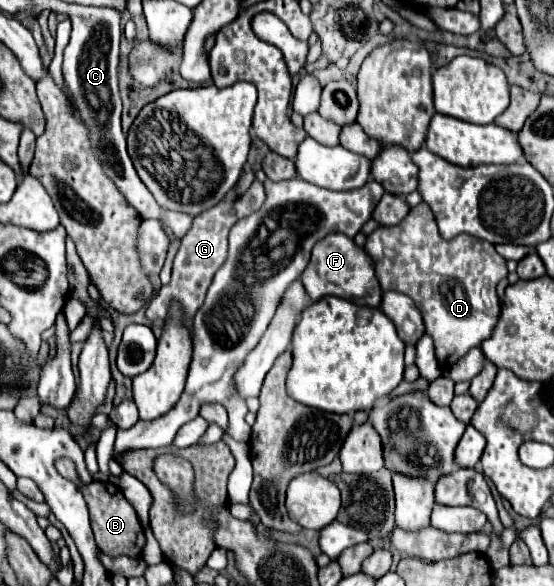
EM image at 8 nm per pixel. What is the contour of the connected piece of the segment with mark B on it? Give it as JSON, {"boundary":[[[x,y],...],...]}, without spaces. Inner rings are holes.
{"boundary":[[[68,458],[56,460],[56,470],[58,470],[66,480],[72,480],[72,482],[80,488],[80,492],[84,494],[84,500],[86,500],[88,510],[90,510],[90,522],[92,522],[96,546],[98,546],[104,554],[108,554],[110,558],[116,558],[116,556],[140,558],[140,556],[142,556],[142,546],[144,546],[144,538],[140,538],[142,526],[140,526],[140,520],[138,520],[136,510],[134,510],[132,504],[124,498],[122,490],[120,490],[118,486],[114,486],[112,482],[80,484],[80,478],[76,476],[76,468],[74,468],[72,460],[68,460]]]}

